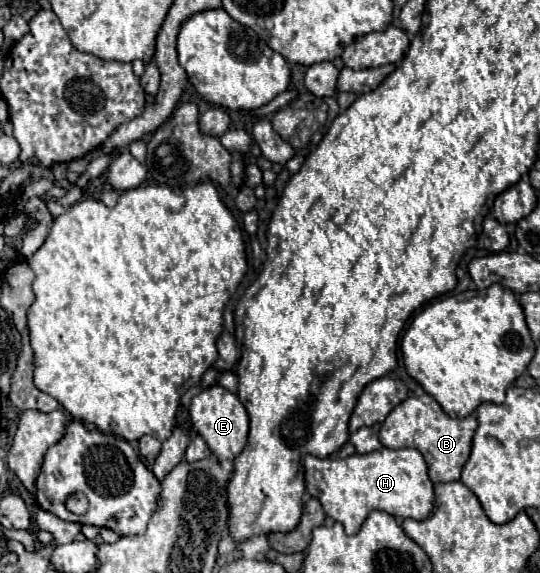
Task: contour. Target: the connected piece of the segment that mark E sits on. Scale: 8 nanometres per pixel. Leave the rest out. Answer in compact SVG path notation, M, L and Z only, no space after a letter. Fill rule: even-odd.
M210 385L202 393L198 393L192 403L190 403L190 419L194 429L198 431L200 437L210 445L212 453L218 459L234 459L244 447L246 447L246 437L248 437L248 413L240 399L224 389L222 385Z

